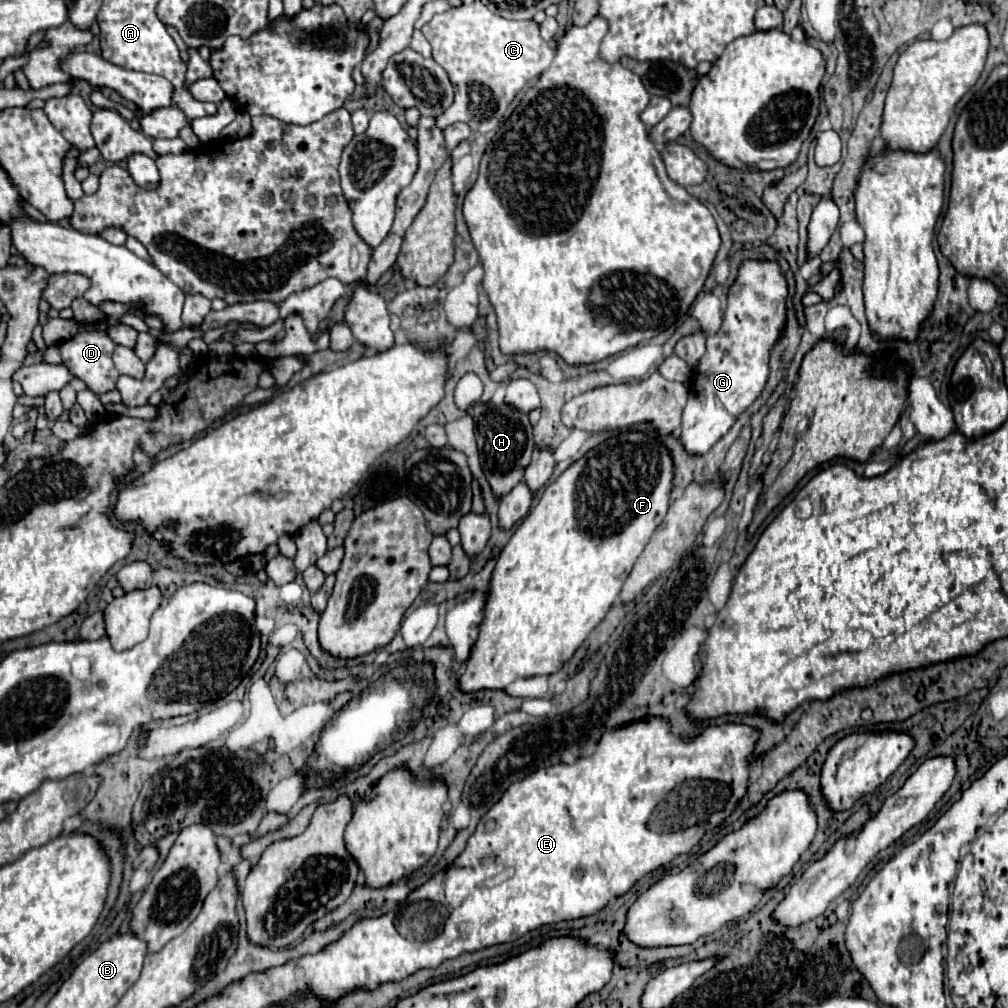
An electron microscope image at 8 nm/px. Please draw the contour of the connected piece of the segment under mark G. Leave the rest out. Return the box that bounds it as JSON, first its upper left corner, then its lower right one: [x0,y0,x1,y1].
[680,260,788,454]

